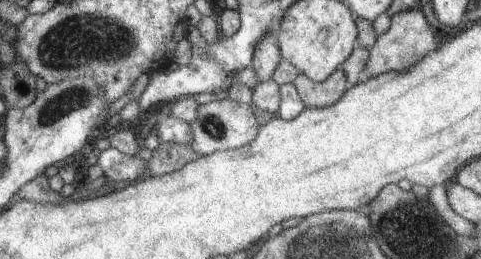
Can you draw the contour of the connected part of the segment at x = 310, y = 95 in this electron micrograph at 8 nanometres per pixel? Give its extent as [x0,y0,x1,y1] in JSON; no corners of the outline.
[293,68,350,108]

